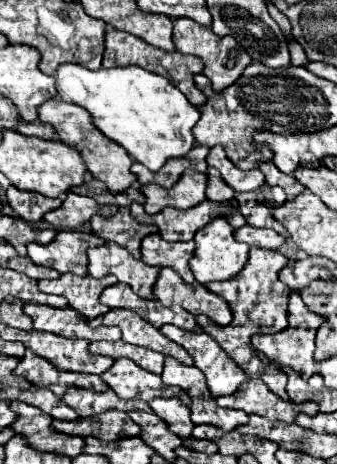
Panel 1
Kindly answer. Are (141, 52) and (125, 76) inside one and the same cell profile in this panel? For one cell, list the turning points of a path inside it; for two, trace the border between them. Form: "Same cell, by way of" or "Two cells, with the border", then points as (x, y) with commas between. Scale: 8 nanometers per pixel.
Two cells, with the border (102, 68), (137, 66), (147, 69), (147, 71), (152, 71), (171, 81), (187, 97), (189, 103), (198, 108)

